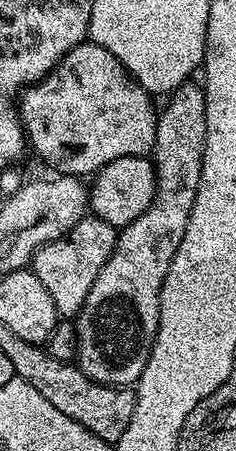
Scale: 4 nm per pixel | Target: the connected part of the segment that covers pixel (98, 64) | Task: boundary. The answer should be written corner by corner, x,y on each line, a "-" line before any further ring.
85,42
79,44
74,50
70,50
70,54
63,56
60,59
60,65
49,76
45,76
39,84
24,90
18,101
18,111
20,113
20,123
24,126
27,147
31,151
33,148
52,167
51,171
53,173
62,176
88,178
99,172
102,166
114,162
114,158
148,156
151,153
152,147
156,145
156,117
158,115
157,109
155,107
152,109
152,103
154,103
153,97
133,76
129,76
127,70
122,66
122,62
118,62
118,58
114,58
114,54
110,54
110,50
91,42

